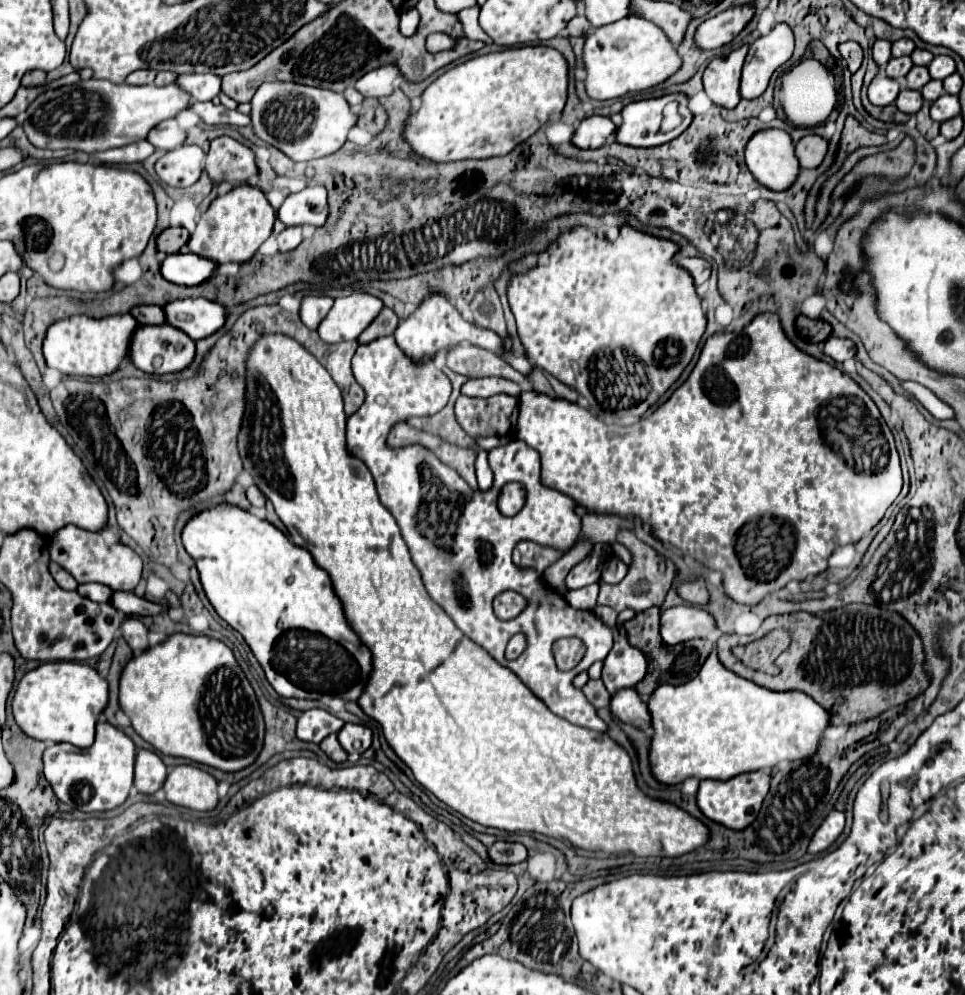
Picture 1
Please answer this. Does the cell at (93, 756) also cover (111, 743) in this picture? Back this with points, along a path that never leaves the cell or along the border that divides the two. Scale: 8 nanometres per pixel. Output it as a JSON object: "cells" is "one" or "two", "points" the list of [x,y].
{"cells":"one","points":[[102,749]]}

